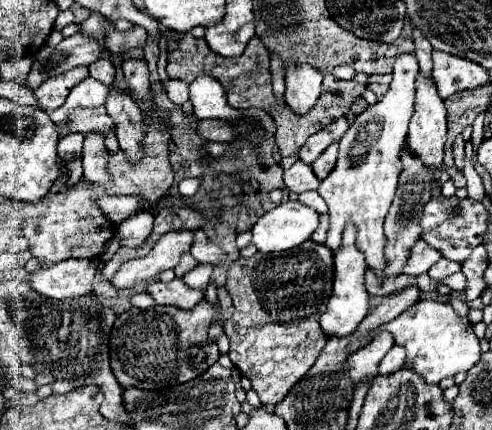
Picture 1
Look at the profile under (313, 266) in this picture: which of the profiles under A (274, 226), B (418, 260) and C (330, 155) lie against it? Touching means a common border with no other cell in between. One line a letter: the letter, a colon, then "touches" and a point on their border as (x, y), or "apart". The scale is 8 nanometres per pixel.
A: touches (285, 250)
B: apart
C: apart

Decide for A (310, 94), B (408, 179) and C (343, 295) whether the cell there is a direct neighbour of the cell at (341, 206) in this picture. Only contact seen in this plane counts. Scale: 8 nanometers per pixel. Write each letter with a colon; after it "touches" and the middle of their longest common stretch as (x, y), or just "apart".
A: apart
B: touches (387, 213)
C: touches (355, 241)

